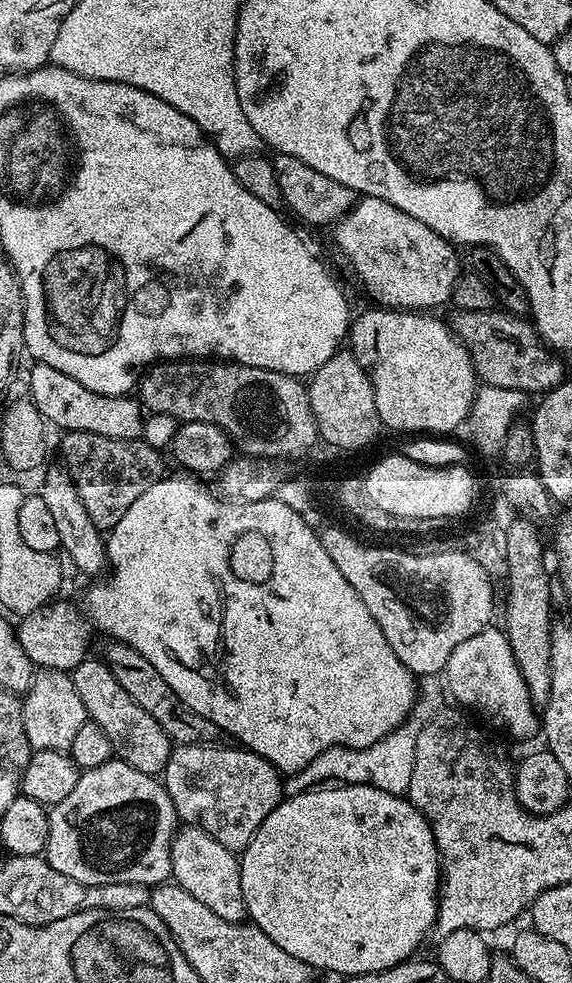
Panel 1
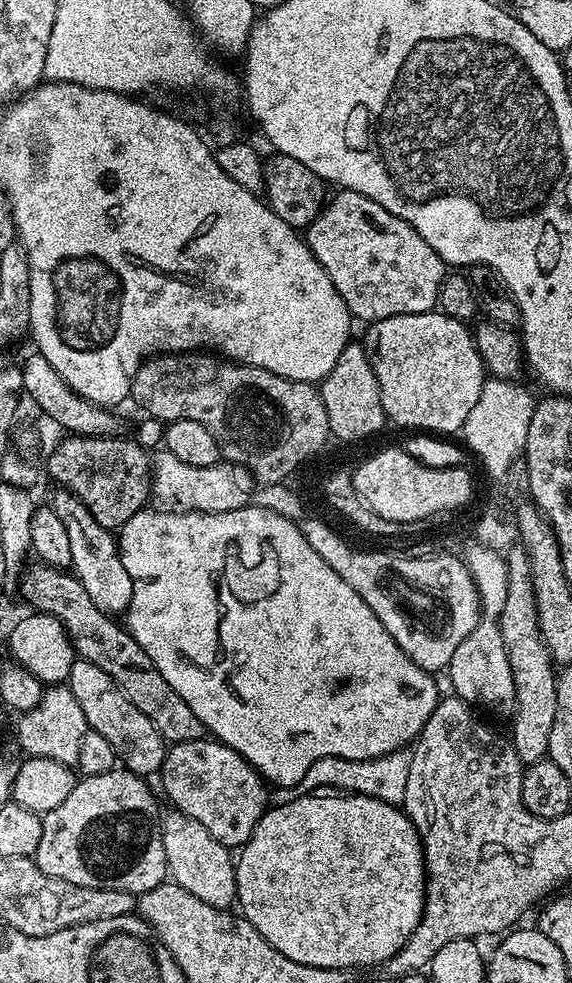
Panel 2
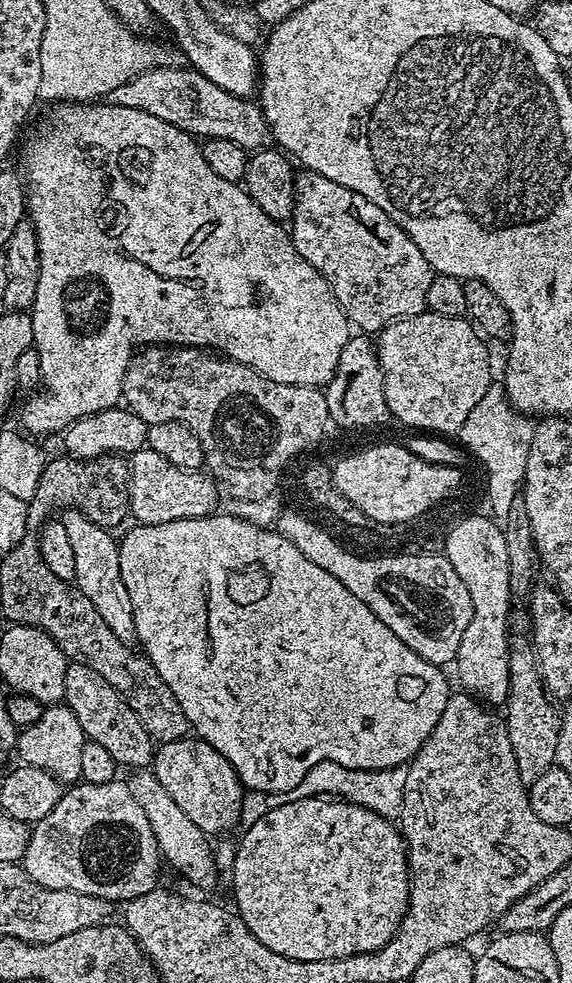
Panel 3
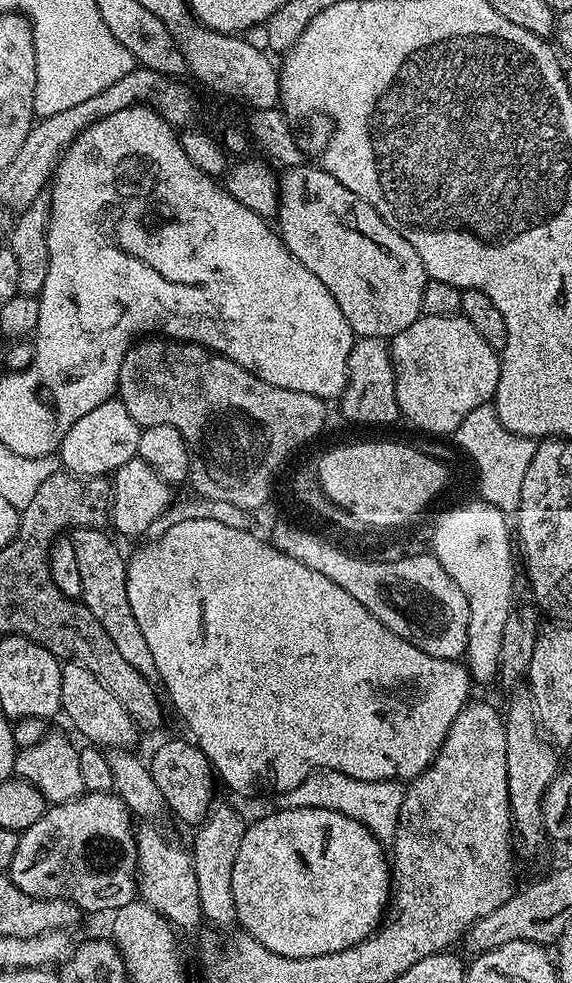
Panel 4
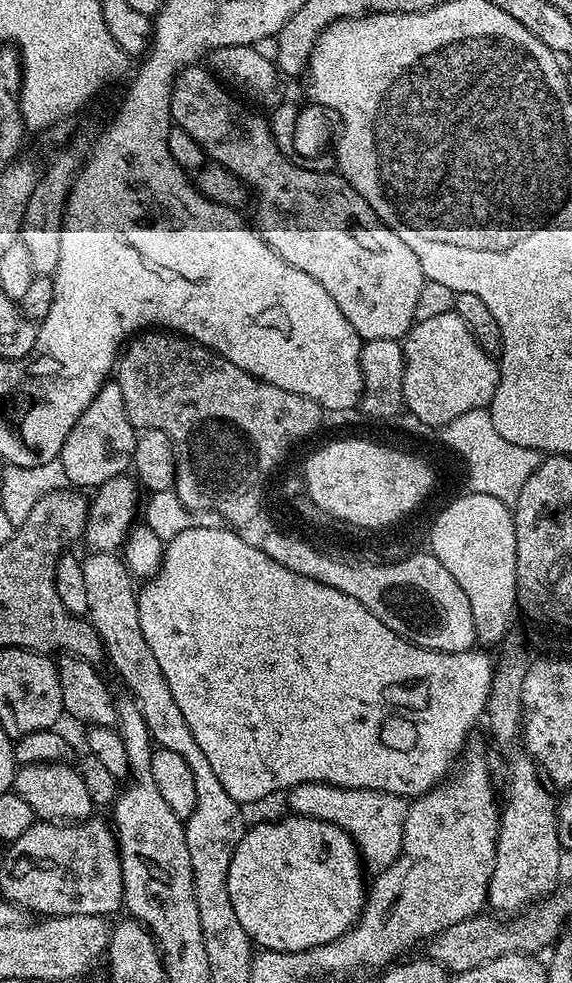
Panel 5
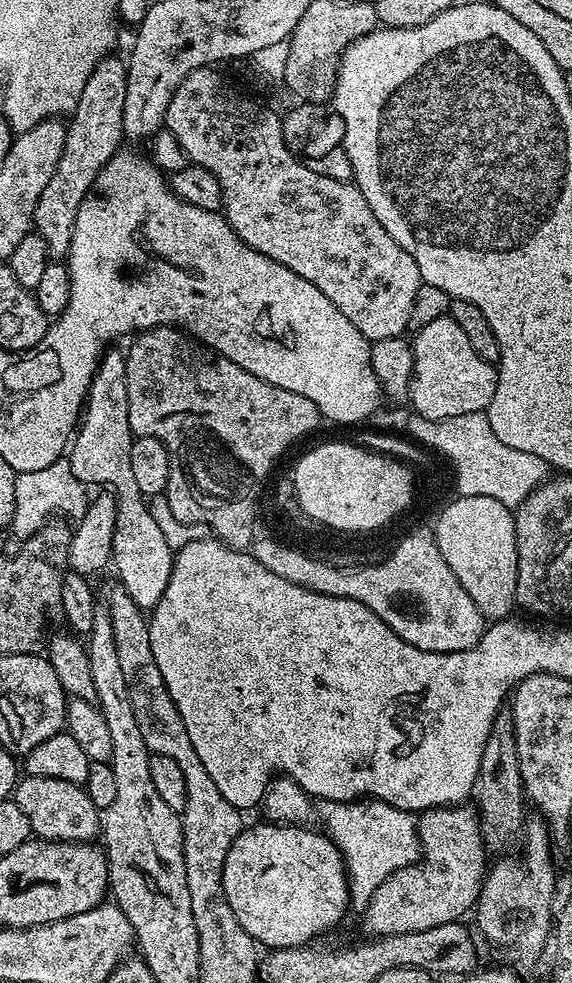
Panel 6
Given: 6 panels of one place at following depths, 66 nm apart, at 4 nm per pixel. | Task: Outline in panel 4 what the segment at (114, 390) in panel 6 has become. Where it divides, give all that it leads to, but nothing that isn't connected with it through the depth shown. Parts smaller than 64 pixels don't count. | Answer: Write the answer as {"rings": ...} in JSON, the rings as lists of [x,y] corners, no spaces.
{"rings":[[[118,398],[107,400],[78,418],[66,432],[58,449],[59,461],[65,471],[75,476],[103,477],[115,473],[137,453],[140,430],[140,424],[134,422],[124,403]]]}

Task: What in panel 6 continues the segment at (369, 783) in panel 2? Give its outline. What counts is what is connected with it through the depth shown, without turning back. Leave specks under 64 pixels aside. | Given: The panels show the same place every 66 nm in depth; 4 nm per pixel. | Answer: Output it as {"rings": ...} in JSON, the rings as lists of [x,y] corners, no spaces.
{"rings":[[[361,798],[359,800],[321,800],[318,804],[318,818],[324,822],[323,829],[327,832],[327,835],[332,837],[332,841],[338,846],[338,850],[342,855],[344,855],[344,866],[346,869],[346,875],[349,879],[348,882],[348,899],[350,901],[351,907],[357,910],[363,910],[367,908],[370,898],[374,894],[374,890],[378,890],[378,886],[382,886],[382,882],[386,882],[386,878],[393,876],[398,870],[402,870],[406,866],[417,863],[419,861],[420,855],[420,835],[416,829],[417,817],[411,812],[406,810],[398,810],[394,806],[390,806],[386,802],[381,800],[374,800],[371,798]]]}

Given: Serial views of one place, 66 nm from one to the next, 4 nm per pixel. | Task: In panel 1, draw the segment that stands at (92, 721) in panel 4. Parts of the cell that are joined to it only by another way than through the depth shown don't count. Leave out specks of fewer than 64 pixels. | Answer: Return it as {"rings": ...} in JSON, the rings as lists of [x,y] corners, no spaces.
{"rings":[[[86,658],[70,673],[74,682],[74,690],[78,690],[78,698],[82,698],[82,706],[86,706],[88,718],[98,726],[102,726],[102,731],[106,738],[110,738],[112,751],[121,760],[125,760],[134,770],[142,770],[142,774],[150,774],[159,777],[164,771],[166,762],[170,758],[174,747],[174,741],[122,690],[118,678],[114,678],[111,668],[103,659],[92,660]]]}

